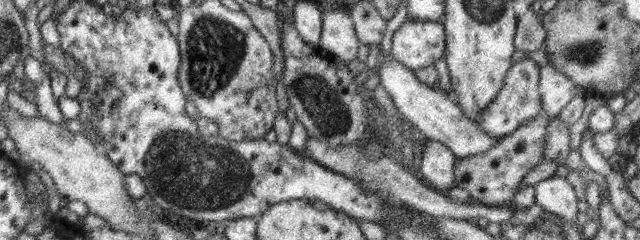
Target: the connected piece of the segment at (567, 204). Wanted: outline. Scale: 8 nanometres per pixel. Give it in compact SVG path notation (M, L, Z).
M562 172L535 184L534 190L534 202L543 210L550 215L560 216L567 224L576 220L578 199L575 189L564 178Z

